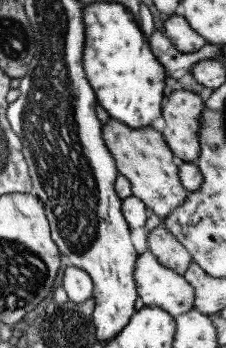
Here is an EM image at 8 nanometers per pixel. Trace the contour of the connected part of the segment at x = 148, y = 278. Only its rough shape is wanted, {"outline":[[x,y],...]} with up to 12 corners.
{"outline":[[148,250],[132,278],[144,306],[172,318],[193,309],[192,286]]}

